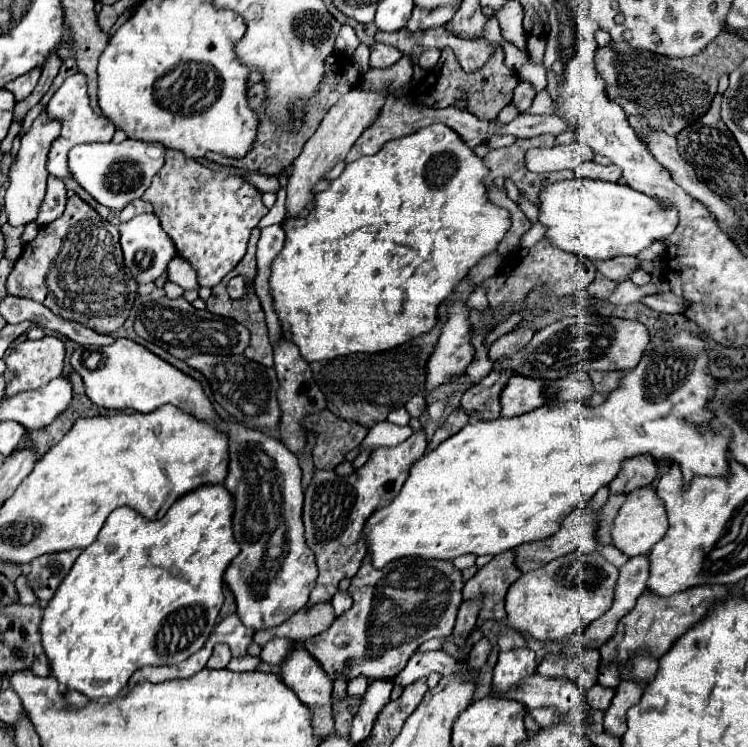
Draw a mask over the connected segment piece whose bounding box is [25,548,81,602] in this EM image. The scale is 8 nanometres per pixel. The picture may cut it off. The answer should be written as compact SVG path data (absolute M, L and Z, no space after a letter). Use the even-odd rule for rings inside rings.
M77 548L77 550L55 552L55 554L43 554L43 556L35 558L25 570L27 584L33 590L33 594L39 600L49 602L53 598L57 586L69 574L69 570L79 554L81 554L81 550Z

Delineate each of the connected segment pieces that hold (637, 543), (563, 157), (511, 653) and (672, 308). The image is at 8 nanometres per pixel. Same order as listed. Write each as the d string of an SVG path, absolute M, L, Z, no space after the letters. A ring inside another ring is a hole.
M643 488L643 490L631 492L625 504L619 508L613 520L611 540L617 550L633 558L633 556L647 554L647 550L651 550L651 546L659 542L659 538L663 538L665 532L667 532L667 520L663 518L663 506L659 506L659 498L655 498L655 492L651 488Z
M571 142L565 146L551 148L531 148L525 154L525 166L531 172L555 172L555 170L575 170L581 162L591 160L591 148L581 142Z
M515 648L499 652L497 666L493 670L493 686L505 692L515 686L515 682L535 674L535 652L529 648Z
M661 292L661 294L651 294L641 300L647 308L655 312L665 312L665 314L683 314L683 298L675 298L671 292Z

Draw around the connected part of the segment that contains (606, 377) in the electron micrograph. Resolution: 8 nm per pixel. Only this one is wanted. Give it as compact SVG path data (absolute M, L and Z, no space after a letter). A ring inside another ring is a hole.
M589 372L589 380L593 382L595 392L601 394L609 394L611 390L615 390L615 386L619 384L619 378L625 372Z

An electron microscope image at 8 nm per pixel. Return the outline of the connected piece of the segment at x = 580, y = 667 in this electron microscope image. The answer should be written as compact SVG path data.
M585 650L581 658L555 658L545 656L543 664L537 670L541 676L547 678L567 678L573 680L581 692L587 692L597 682L599 674L599 652Z

